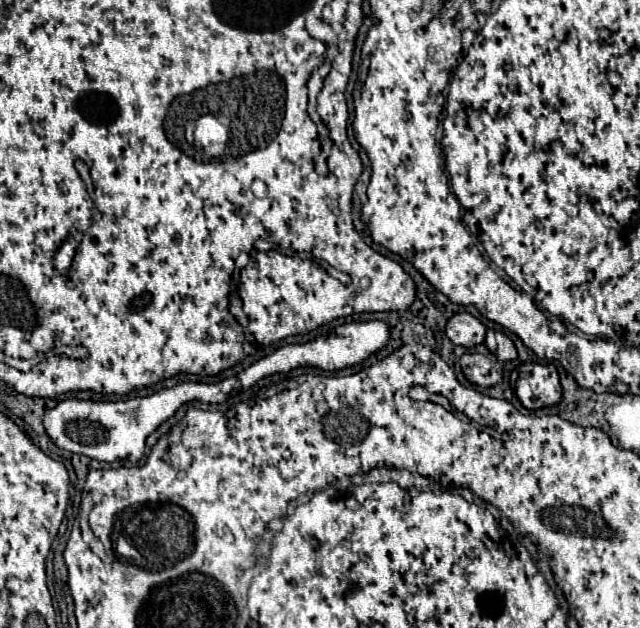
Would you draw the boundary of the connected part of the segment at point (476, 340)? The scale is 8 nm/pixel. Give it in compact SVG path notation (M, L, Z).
M457 313L447 321L445 333L455 345L475 347L485 339L485 325L471 313Z

